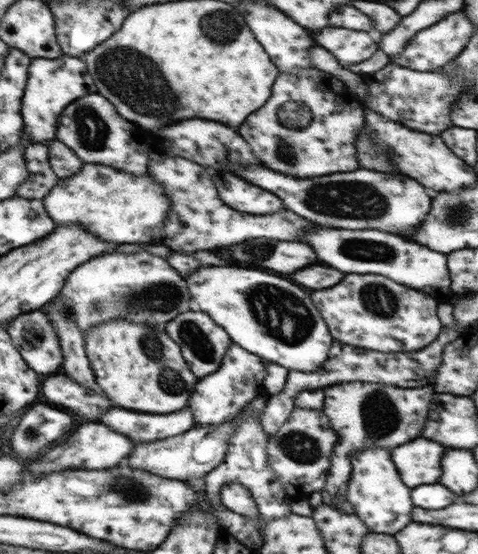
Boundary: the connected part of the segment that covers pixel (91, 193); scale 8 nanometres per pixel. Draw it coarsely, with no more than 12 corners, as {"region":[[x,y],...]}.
{"region":[[103,164],[59,178],[57,226],[103,242],[163,237],[171,206],[149,175]]}

